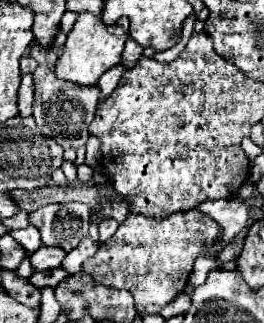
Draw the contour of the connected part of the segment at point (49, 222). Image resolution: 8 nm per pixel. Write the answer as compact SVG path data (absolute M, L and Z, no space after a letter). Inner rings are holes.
M45 205L29 213L29 223L41 231L43 245L71 251L87 237L91 211L87 205Z

